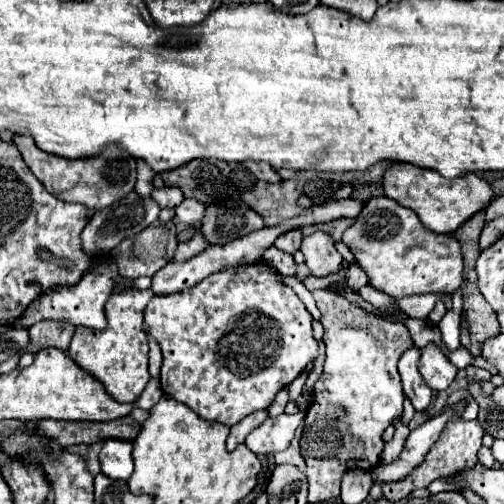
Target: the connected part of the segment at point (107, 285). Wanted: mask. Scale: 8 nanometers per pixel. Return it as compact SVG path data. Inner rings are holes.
M108 257L104 259L104 263L92 267L82 281L76 287L62 287L62 289L52 289L48 293L44 293L42 297L38 297L36 301L32 301L28 305L28 309L22 313L22 317L18 321L14 321L16 329L28 329L30 325L44 321L44 319L54 319L54 321L66 321L72 325L80 325L80 327L90 327L90 329L104 329L106 327L106 315L104 315L104 303L112 293L112 285L114 285L114 277L118 275L114 259Z

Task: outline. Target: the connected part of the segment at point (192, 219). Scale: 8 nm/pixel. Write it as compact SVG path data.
M184 199L178 207L176 207L176 219L182 221L182 223L188 223L188 225L196 225L200 223L202 215L204 215L204 205L194 201L194 199Z

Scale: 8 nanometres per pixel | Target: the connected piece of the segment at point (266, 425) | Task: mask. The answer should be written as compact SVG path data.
M282 413L278 417L268 417L260 427L256 427L246 437L246 445L254 453L264 453L264 455L284 451L290 445L294 431L302 423L302 419L304 419L302 413L296 413L296 415Z

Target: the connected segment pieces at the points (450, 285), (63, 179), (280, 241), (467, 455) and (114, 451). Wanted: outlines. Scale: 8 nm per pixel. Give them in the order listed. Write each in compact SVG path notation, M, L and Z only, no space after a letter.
M388 197L366 201L354 225L344 231L342 243L368 275L368 285L392 297L440 293L442 289L458 289L462 285L462 253L458 241L452 235L432 233L412 209Z
M14 135L12 141L20 149L26 165L36 175L36 179L46 187L48 193L58 197L60 201L68 203L82 203L88 209L104 209L112 205L114 201L120 201L124 195L128 195L134 189L136 183L136 159L126 153L120 145L106 145L100 155L94 157L82 157L82 159L64 159L58 155L50 155L40 151L32 137Z
M294 229L294 231L288 231L288 233L280 235L280 237L276 239L274 247L280 249L280 251L284 251L284 253L294 255L294 253L300 249L300 241L302 241L302 233L300 233L298 229Z
M452 417L450 419L450 429L444 429L440 439L434 443L434 447L430 449L430 453L426 455L424 463L414 469L406 479L398 481L398 483L390 483L390 485L384 485L382 487L382 493L384 493L384 499L388 499L390 503L396 503L400 499L404 499L408 493L412 493L414 489L420 489L420 487L428 487L434 479L440 479L440 477L446 477L450 473L456 475L460 471L466 471L466 469L472 469L476 463L478 463L478 449L482 447L482 435L484 435L484 429L480 425L480 421L464 421L460 417Z
M106 439L100 451L100 471L114 481L126 481L132 475L132 445L128 441Z

